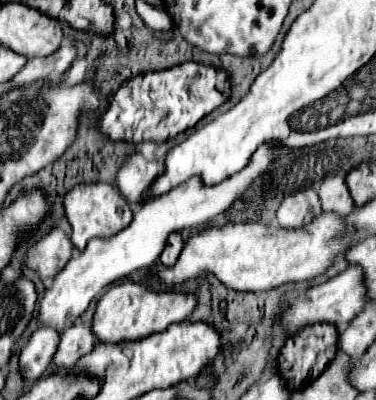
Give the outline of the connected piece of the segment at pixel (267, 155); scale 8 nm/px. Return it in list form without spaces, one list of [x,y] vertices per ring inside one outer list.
[[[263,145],[253,155],[251,163],[245,169],[241,169],[237,175],[233,175],[231,179],[225,179],[219,185],[207,187],[199,181],[199,177],[193,177],[193,179],[181,183],[179,187],[171,189],[169,193],[155,197],[155,199],[149,199],[141,207],[137,207],[133,221],[123,231],[119,231],[117,235],[107,237],[107,239],[91,239],[87,243],[85,251],[79,253],[75,259],[71,259],[53,277],[53,285],[45,289],[45,295],[41,297],[39,309],[35,315],[39,325],[41,327],[55,327],[55,331],[61,335],[67,329],[67,325],[75,323],[85,313],[89,303],[101,291],[105,291],[113,281],[119,281],[119,279],[131,275],[133,271],[151,267],[159,259],[159,255],[167,243],[169,233],[181,231],[185,227],[205,225],[207,221],[211,221],[219,213],[225,213],[231,207],[231,203],[247,191],[249,183],[255,177],[259,177],[263,171],[267,171],[271,161],[285,151],[293,151],[293,149],[287,149],[283,145],[269,149]]]

